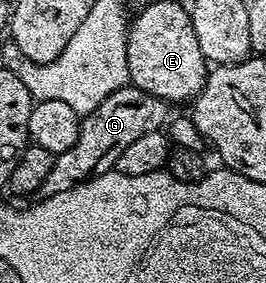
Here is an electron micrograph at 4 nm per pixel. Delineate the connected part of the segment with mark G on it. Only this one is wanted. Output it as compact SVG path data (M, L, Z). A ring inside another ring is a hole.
M133 86L108 94L108 98L104 98L104 102L100 102L100 106L96 106L96 110L89 112L81 121L78 141L68 150L55 155L52 171L48 178L44 178L44 186L40 186L37 195L42 198L55 196L83 180L90 179L103 167L102 159L105 156L110 163L107 165L117 165L120 154L128 150L128 146L136 142L136 138L144 138L144 134L165 129L172 116L170 108L167 101Z

